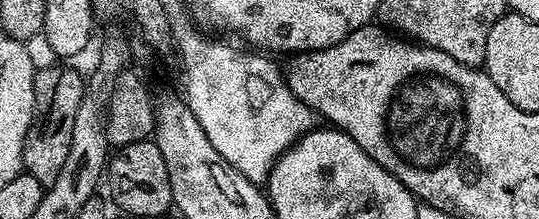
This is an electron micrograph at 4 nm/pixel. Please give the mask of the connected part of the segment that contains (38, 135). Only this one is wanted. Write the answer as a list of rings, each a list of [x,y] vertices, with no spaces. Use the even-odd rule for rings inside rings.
[[[54,63],[47,69],[39,68],[34,74],[34,118],[26,132],[22,148],[22,167],[44,187],[56,183],[56,175],[68,160],[68,147],[72,147],[72,123],[80,111],[80,99],[86,94],[86,81],[74,69]]]

